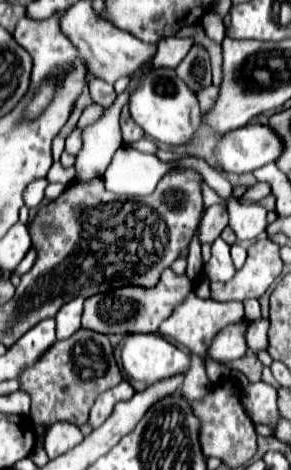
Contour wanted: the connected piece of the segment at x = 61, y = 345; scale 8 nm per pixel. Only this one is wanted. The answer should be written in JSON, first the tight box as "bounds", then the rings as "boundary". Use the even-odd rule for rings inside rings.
{"bounds":[17,328,123,428],"boundary":[[[79,328],[73,336],[57,340],[37,362],[27,366],[17,380],[21,390],[31,396],[29,418],[33,424],[49,428],[55,422],[71,422],[75,426],[85,424],[91,402],[95,402],[95,394],[115,386],[115,382],[121,382],[123,376],[113,356],[109,338],[101,332]]]}

